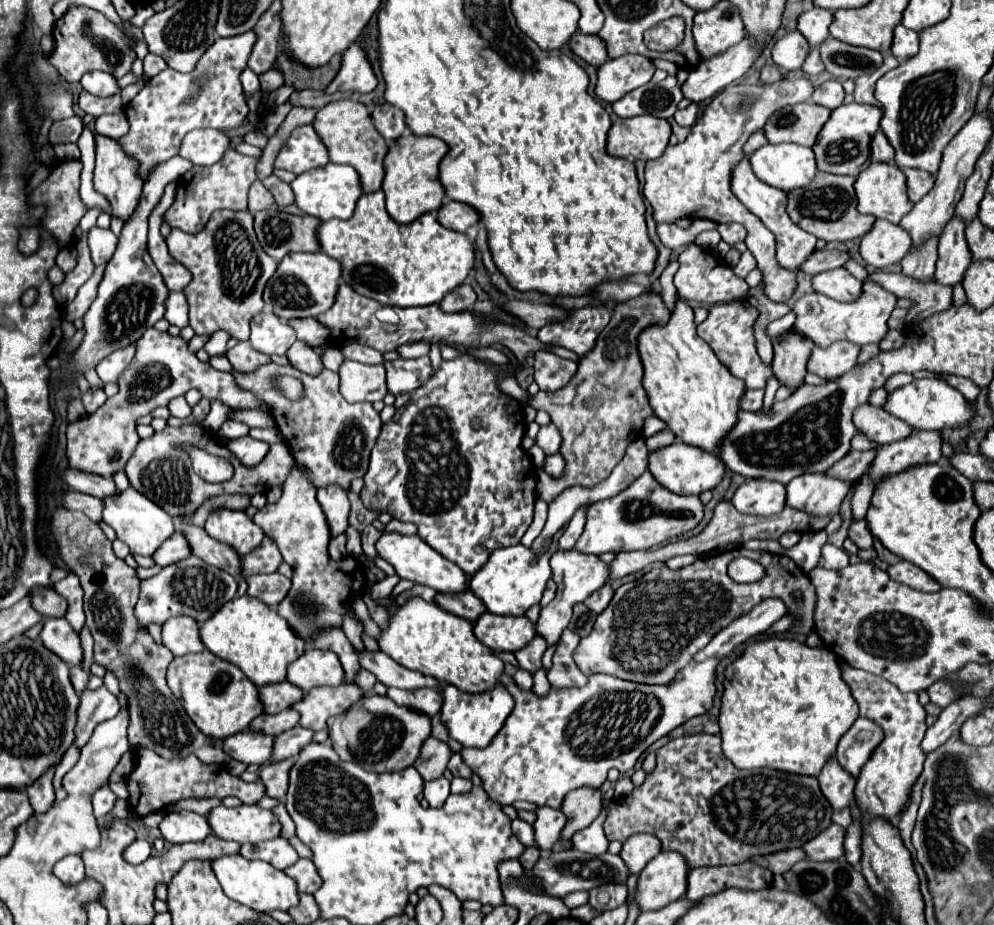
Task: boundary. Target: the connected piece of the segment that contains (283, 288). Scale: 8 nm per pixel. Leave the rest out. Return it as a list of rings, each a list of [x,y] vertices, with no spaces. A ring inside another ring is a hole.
[[[322,251],[316,253],[290,253],[280,263],[264,289],[264,303],[280,319],[318,317],[334,303],[340,279],[340,263]]]

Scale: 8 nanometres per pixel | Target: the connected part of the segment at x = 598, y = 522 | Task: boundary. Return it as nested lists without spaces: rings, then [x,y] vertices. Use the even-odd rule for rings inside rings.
[[[646,471],[628,489],[624,489],[624,493],[618,493],[616,497],[590,505],[586,509],[586,525],[576,541],[576,549],[580,553],[592,555],[600,555],[606,551],[646,551],[694,529],[702,517],[704,505],[698,497],[670,493],[668,489],[660,487]]]

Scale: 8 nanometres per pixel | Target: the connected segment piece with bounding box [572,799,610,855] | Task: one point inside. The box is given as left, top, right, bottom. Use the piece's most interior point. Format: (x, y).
(592, 840)

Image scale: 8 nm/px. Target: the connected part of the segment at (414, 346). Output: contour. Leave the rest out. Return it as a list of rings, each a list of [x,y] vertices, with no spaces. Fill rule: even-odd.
[[[424,341],[422,343],[408,343],[408,345],[400,345],[400,349],[396,349],[396,351],[402,359],[416,359],[416,357],[426,355],[430,351],[430,345],[424,345]]]

